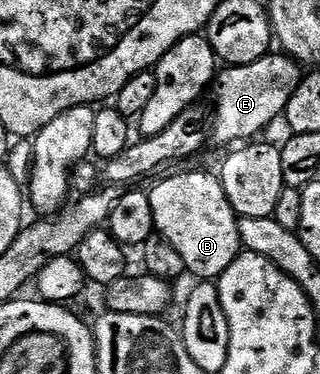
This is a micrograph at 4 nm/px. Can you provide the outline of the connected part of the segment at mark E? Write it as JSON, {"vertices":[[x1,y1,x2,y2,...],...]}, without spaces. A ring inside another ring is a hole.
{"vertices":[[282,52,268,53,252,64,226,66,216,78,218,107,214,110,214,126,212,122,213,141,215,138,220,145,230,148,257,139,265,126,272,125,277,118,279,121,286,113,291,92,300,81,298,70,299,63]]}

